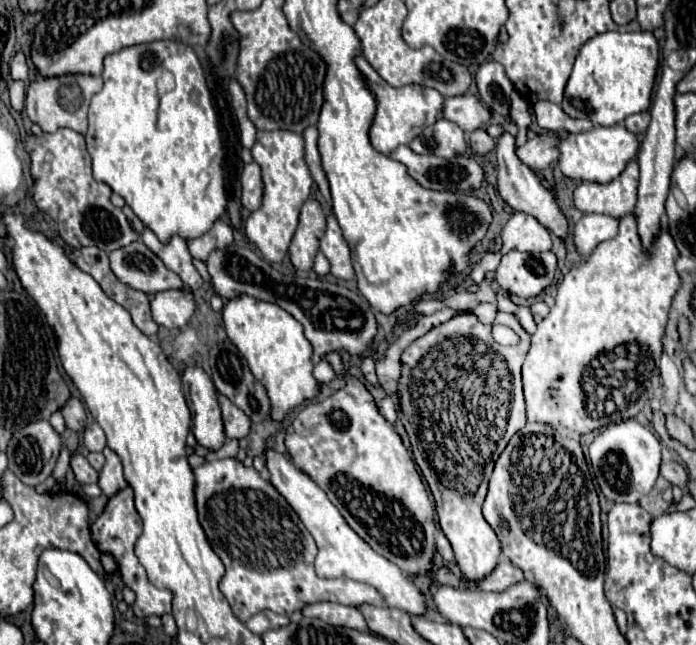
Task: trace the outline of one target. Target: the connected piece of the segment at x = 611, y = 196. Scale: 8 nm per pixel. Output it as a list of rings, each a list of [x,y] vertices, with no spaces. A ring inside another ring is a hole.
[[[632,159],[620,177],[608,183],[580,183],[574,191],[574,205],[582,213],[604,213],[626,217],[634,211],[638,189],[638,163]]]

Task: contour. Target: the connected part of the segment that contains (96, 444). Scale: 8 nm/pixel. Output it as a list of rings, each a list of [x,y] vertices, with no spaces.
[[[92,423],[84,431],[84,445],[88,451],[102,451],[106,447],[106,435],[98,423]]]

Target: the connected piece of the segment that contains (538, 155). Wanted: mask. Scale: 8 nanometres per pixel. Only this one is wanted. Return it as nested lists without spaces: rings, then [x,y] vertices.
[[[538,135],[536,139],[528,139],[526,145],[516,147],[516,155],[524,165],[528,165],[534,171],[544,171],[552,161],[558,159],[556,141],[558,135]]]

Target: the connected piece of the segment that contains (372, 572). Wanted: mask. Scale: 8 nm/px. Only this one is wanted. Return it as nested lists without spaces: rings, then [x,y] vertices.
[[[266,449],[266,469],[270,473],[268,483],[274,485],[274,489],[290,503],[290,507],[298,513],[300,521],[304,527],[312,533],[316,545],[318,545],[318,555],[316,555],[316,573],[320,577],[348,577],[354,581],[370,583],[374,585],[384,597],[388,607],[402,609],[410,615],[422,615],[426,605],[424,605],[424,595],[422,591],[408,581],[408,577],[402,575],[402,571],[378,555],[368,543],[364,543],[344,521],[340,511],[330,503],[326,493],[302,471],[298,469],[286,455],[278,453],[276,449]]]

